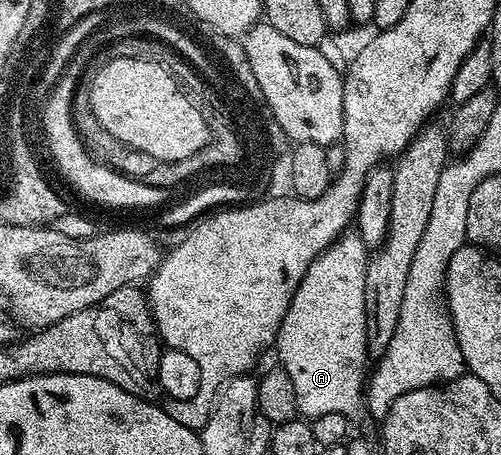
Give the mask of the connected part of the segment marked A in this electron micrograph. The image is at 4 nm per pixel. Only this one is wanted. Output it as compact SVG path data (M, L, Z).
M355 231L345 232L308 268L304 280L292 296L292 302L288 304L274 345L275 348L280 348L279 364L288 372L294 383L296 403L305 418L315 419L327 413L352 415L359 405L361 408L362 390L366 385L364 356L369 356L370 353L368 316L364 313L364 288L369 256L369 246L365 245L360 234Z

